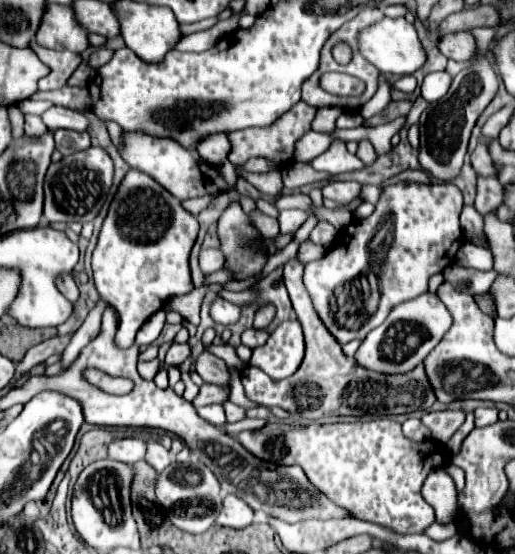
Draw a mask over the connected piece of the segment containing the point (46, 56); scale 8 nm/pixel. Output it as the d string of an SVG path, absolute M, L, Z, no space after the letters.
M31 41L31 49L37 53L37 57L39 57L45 65L51 67L51 73L39 81L39 89L43 89L43 91L65 87L67 81L69 81L69 77L73 75L73 71L75 71L75 69L79 67L79 63L83 61L79 53L47 49L47 47L37 45L35 41Z

